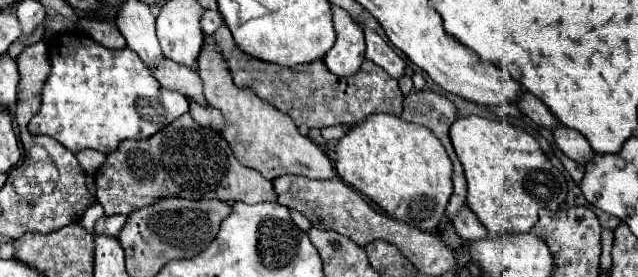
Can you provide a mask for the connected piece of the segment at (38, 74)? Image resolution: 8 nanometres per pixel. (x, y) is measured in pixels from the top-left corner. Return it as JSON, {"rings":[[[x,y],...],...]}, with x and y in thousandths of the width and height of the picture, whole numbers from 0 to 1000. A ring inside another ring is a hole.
{"rings":[[[63,141],[60,155],[38,170],[25,227],[31,256],[25,437],[31,458],[31,437],[41,451],[60,408],[63,372],[66,372],[66,314],[78,271],[78,213],[75,213],[72,148]]]}

